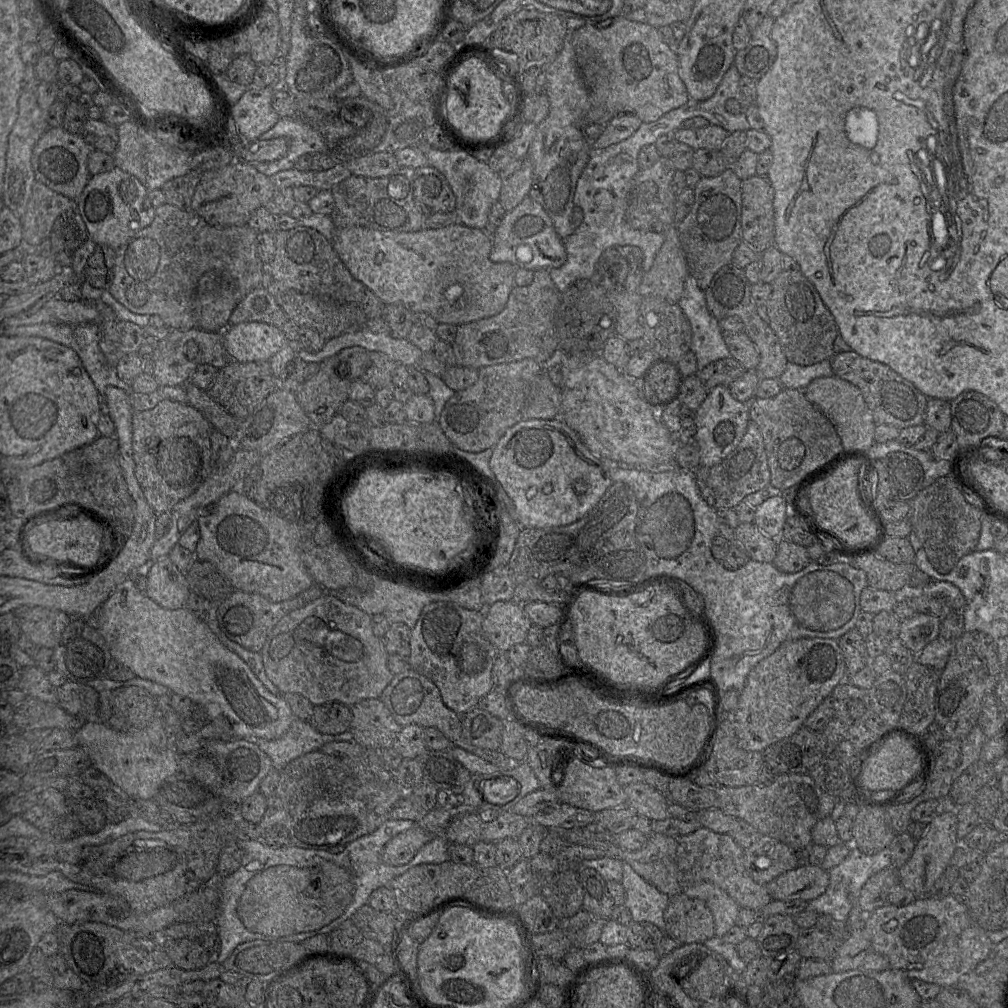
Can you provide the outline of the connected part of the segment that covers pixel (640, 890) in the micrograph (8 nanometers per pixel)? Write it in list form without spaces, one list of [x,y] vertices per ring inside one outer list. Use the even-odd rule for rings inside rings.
[[[623,863],[621,884],[626,892],[624,905],[630,911],[633,922],[650,922],[665,933],[664,911],[670,897],[646,882],[628,863]]]

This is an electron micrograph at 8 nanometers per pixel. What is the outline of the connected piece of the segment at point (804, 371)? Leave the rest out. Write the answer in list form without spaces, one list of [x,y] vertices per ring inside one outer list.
[[[831,359],[809,366],[788,362],[779,380],[784,388],[804,390],[814,379],[832,375]]]

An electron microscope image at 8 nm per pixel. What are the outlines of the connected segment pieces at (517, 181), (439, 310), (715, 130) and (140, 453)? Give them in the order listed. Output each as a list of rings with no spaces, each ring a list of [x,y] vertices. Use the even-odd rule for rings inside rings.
[[[527,159],[523,160],[521,167],[506,179],[500,191],[499,202],[507,212],[517,207],[526,197],[533,180],[533,166]]]
[[[459,221],[443,228],[422,228],[416,232],[386,232],[361,226],[336,228],[332,245],[351,275],[364,284],[368,290],[373,292],[386,305],[403,305],[411,312],[427,313],[436,319],[439,324],[448,323],[460,326],[500,313],[507,304],[511,290],[515,287],[515,274],[519,268],[509,262],[492,262],[490,259],[492,251],[491,235],[486,230],[468,227]]]
[[[712,124],[701,128],[681,127],[673,133],[676,142],[684,143],[694,150],[720,150],[729,135],[724,128]]]
[[[163,399],[150,410],[134,412],[132,418],[134,473],[147,503],[156,514],[170,512],[179,501],[194,493],[213,473],[210,442],[212,430],[207,419],[188,403]]]

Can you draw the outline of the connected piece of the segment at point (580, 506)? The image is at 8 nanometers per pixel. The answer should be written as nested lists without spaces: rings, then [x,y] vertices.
[[[561,418],[521,420],[508,428],[493,447],[489,465],[496,480],[512,500],[519,524],[527,528],[565,526],[581,519],[598,504],[613,483],[609,470]]]

